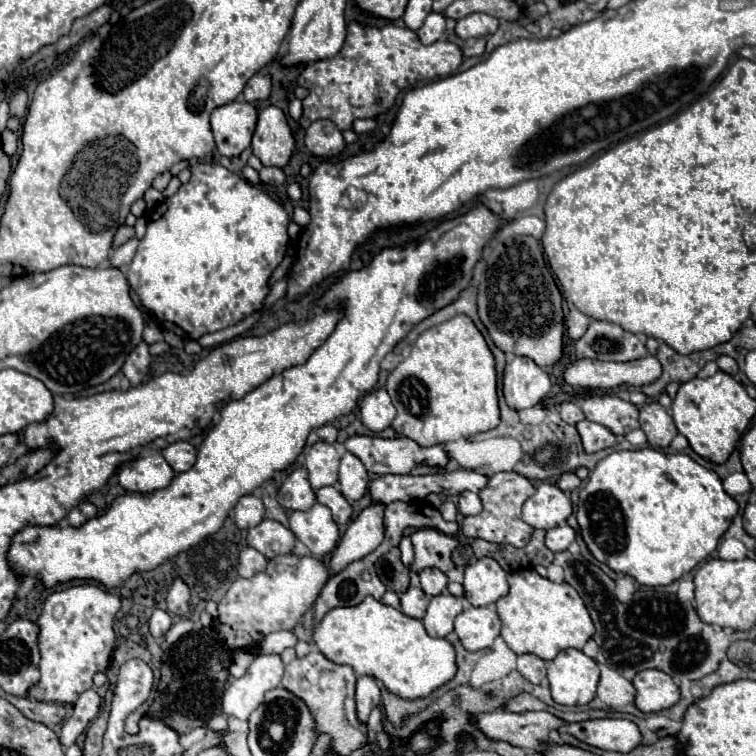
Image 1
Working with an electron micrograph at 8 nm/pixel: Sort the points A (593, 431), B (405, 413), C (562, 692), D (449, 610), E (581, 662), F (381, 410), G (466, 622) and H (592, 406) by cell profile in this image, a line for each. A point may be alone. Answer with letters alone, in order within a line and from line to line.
A
B
C E
D
F
G
H

